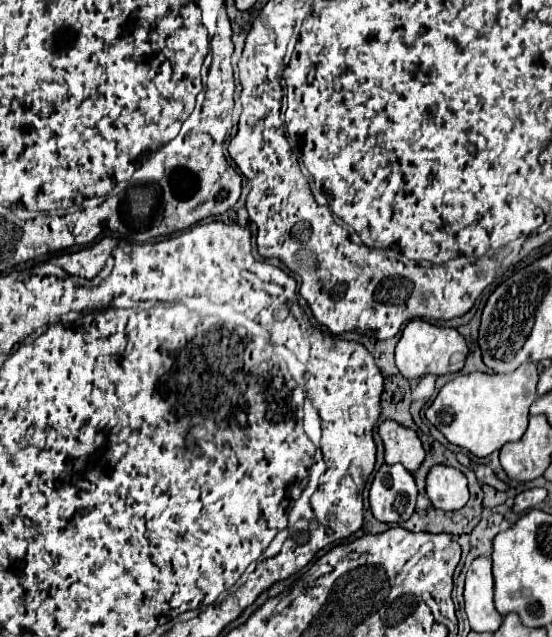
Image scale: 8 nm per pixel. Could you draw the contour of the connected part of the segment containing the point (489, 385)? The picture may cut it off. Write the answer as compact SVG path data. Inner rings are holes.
M522 364L512 374L460 374L438 392L434 402L426 408L426 418L450 444L484 458L500 450L504 444L522 438L530 418L528 408L536 400L536 382L536 364Z

